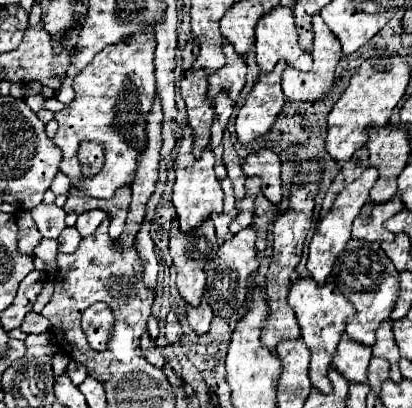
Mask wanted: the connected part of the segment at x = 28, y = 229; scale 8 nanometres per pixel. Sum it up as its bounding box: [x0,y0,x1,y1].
[17,212,41,252]

